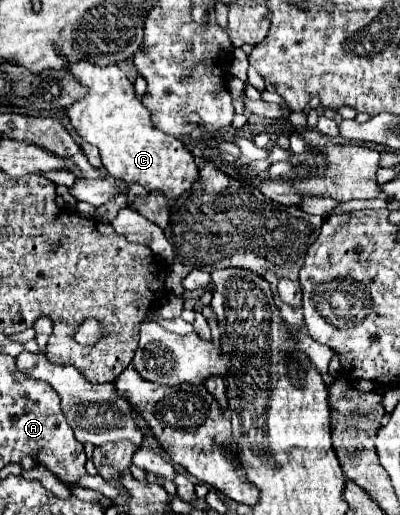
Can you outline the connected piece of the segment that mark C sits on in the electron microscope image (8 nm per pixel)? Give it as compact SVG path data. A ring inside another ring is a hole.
M75 62L67 70L73 72L73 76L77 76L77 80L83 86L89 88L89 94L85 98L77 100L75 104L71 104L67 108L67 116L73 124L73 128L77 130L77 134L85 142L89 142L101 150L103 166L109 172L109 176L113 176L117 180L135 182L135 184L143 186L147 192L161 192L167 198L179 198L195 182L199 182L199 178L201 178L199 168L197 168L191 152L185 150L185 146L181 144L179 138L173 138L173 136L161 132L159 128L153 128L153 120L149 120L149 110L141 104L131 80L125 76L125 72L117 64L109 64L105 68L99 68L89 62Z

